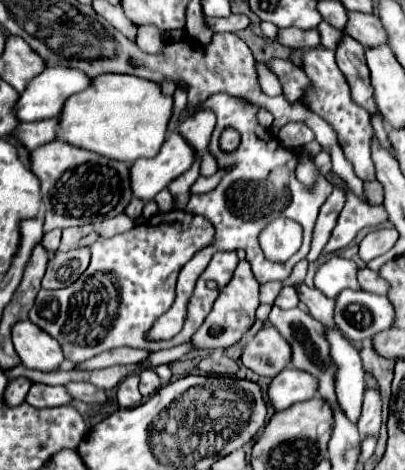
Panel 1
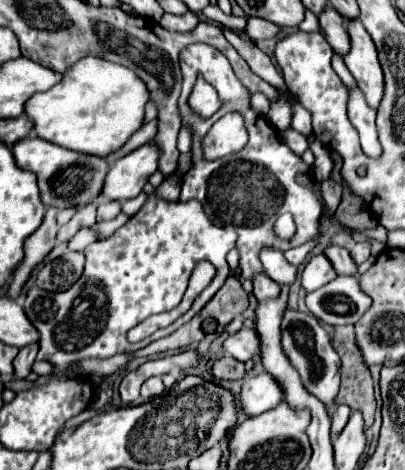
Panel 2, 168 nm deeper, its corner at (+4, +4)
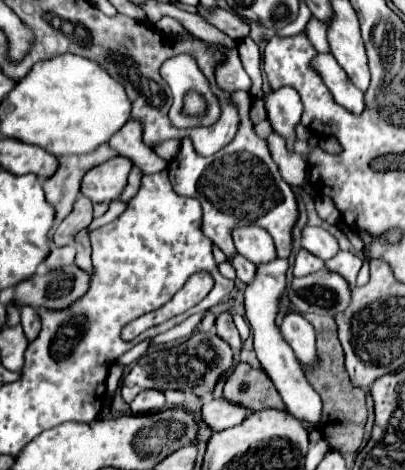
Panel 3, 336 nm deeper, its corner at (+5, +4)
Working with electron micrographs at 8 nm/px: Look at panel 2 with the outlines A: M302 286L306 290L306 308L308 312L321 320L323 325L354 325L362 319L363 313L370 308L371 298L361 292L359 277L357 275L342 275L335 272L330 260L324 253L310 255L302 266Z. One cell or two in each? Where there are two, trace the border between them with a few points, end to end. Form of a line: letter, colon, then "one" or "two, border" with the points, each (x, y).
A: two, border (337, 275), (322, 284), (307, 292)

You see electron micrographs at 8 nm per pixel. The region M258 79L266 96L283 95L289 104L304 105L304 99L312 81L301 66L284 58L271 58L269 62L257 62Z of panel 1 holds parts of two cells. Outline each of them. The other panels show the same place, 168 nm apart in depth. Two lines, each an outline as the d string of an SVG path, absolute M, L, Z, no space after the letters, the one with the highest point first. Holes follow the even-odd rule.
M271 58L266 62L266 67L277 76L282 86L282 95L289 104L304 105L304 99L309 89L312 89L312 81L306 75L301 66L284 58Z
M257 62L257 72L262 92L266 96L275 97L282 95L282 86L277 76L266 67L266 62Z

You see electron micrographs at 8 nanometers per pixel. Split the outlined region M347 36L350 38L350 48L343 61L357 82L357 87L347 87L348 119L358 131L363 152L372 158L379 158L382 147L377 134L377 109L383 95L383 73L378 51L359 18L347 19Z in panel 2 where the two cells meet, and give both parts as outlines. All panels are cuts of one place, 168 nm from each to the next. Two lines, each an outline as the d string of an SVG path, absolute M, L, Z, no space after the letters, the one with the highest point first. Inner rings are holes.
M359 18L347 19L350 48L343 56L344 64L363 92L366 103L378 109L383 95L383 73L374 41Z
M347 87L347 112L350 123L358 131L363 152L372 158L379 158L382 147L377 134L377 109L366 103L358 87Z

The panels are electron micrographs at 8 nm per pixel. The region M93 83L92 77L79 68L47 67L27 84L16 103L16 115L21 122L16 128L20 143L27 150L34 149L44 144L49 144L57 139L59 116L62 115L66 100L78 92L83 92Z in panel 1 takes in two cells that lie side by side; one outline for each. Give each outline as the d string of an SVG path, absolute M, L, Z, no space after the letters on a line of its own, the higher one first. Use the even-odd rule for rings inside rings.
M47 67L27 84L16 103L16 115L21 123L47 120L62 115L66 100L78 92L83 92L93 83L92 77L79 68Z
M56 117L36 122L21 123L16 128L16 134L20 139L20 143L27 150L33 151L39 146L56 140L58 128L59 117Z

